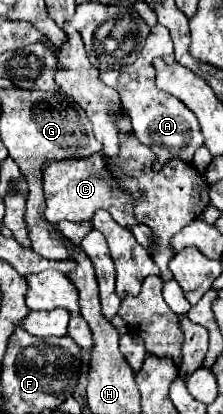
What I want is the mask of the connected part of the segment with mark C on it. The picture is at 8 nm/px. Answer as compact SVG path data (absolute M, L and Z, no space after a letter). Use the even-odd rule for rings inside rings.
M93 154L91 158L81 160L63 160L63 162L47 162L43 168L43 186L47 196L45 218L51 224L61 220L69 222L85 222L91 220L95 210L107 210L113 220L121 226L137 224L133 216L133 198L129 192L121 190L119 180L107 168L107 158L103 154Z

